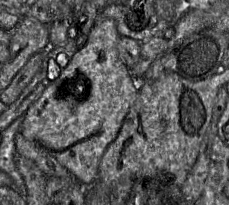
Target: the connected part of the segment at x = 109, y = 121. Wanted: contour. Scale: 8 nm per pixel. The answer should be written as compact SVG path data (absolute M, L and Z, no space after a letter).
M99 18L83 47L73 55L59 77L51 82L42 95L27 109L20 126L20 132L27 140L47 149L50 155L85 187L97 181L102 156L118 136L138 92L139 82L119 58L117 50L119 38L115 21L110 18Z

